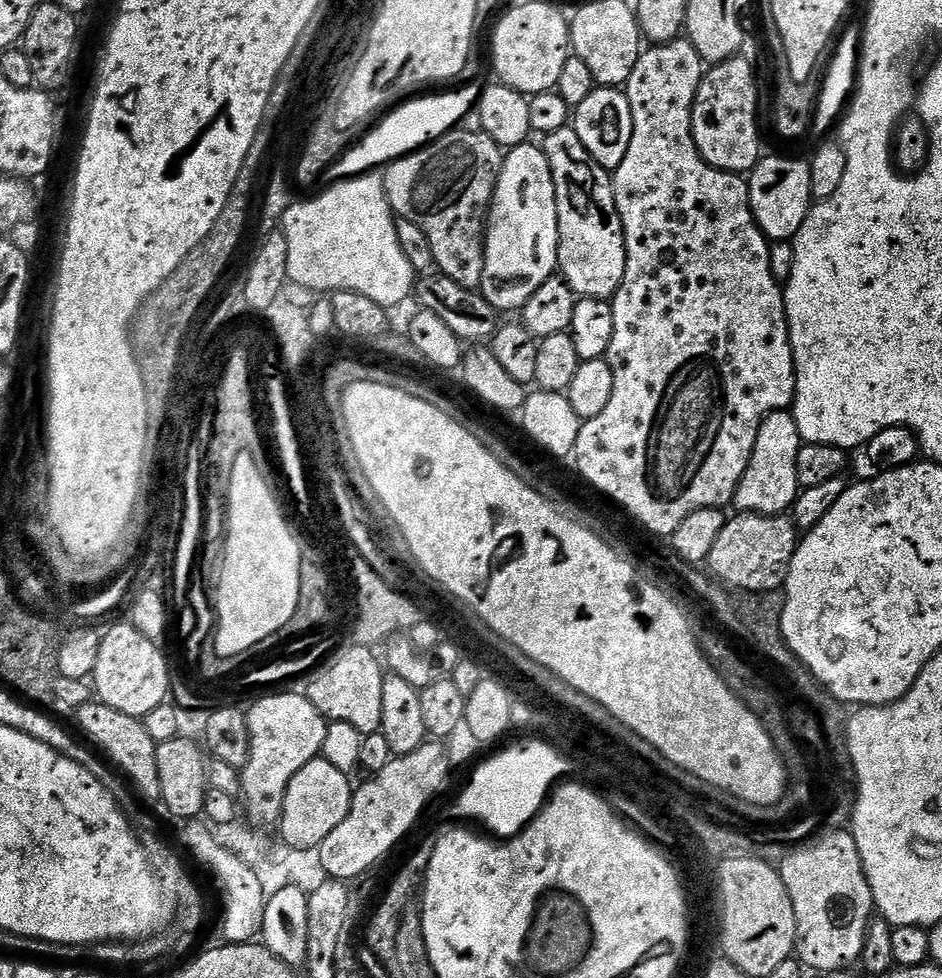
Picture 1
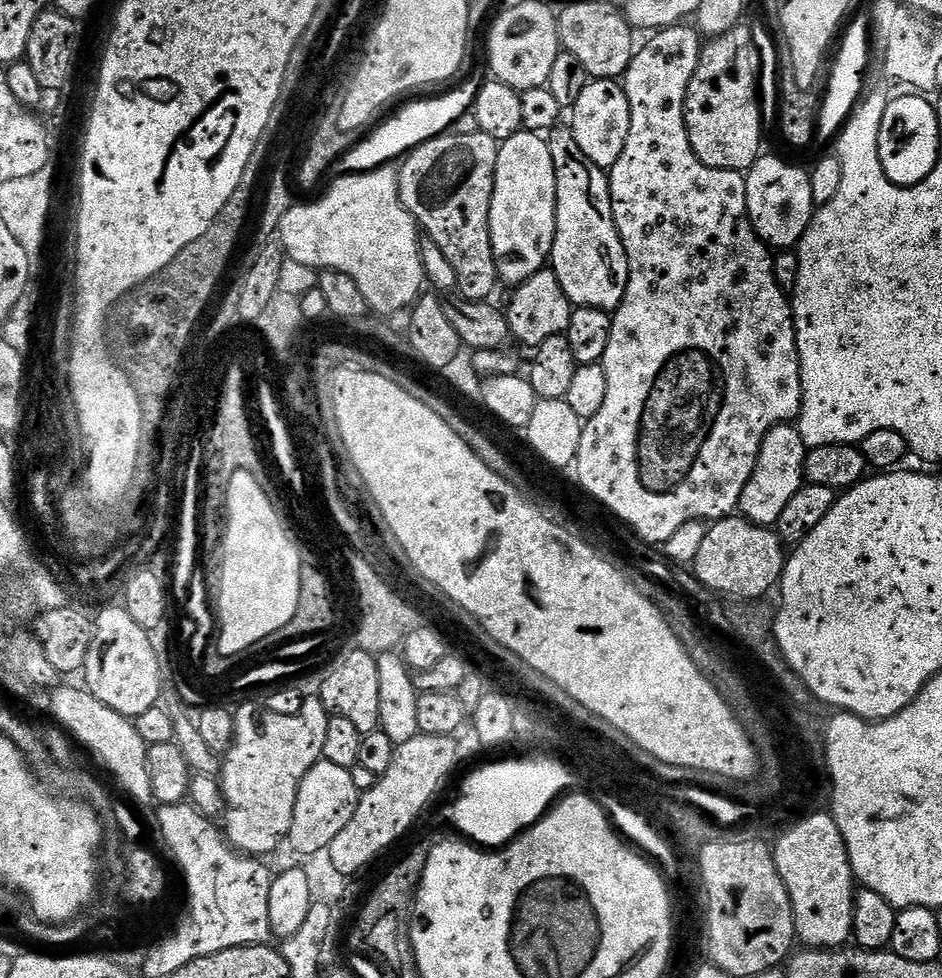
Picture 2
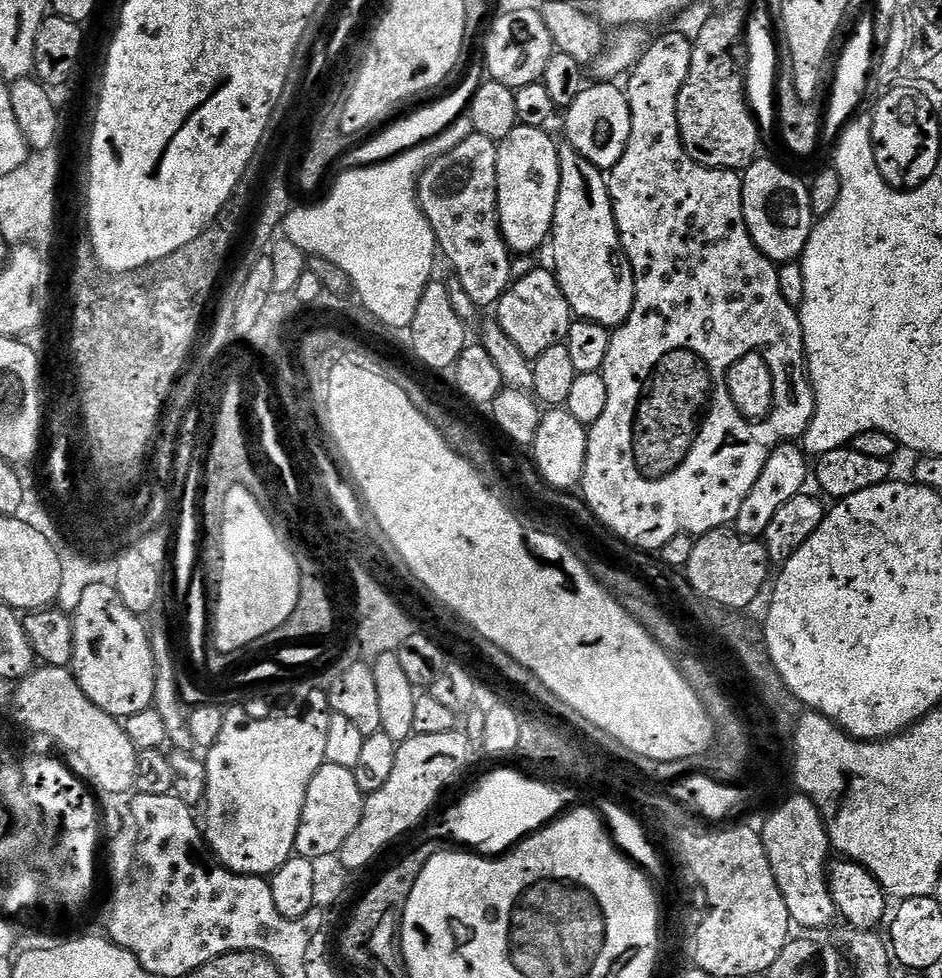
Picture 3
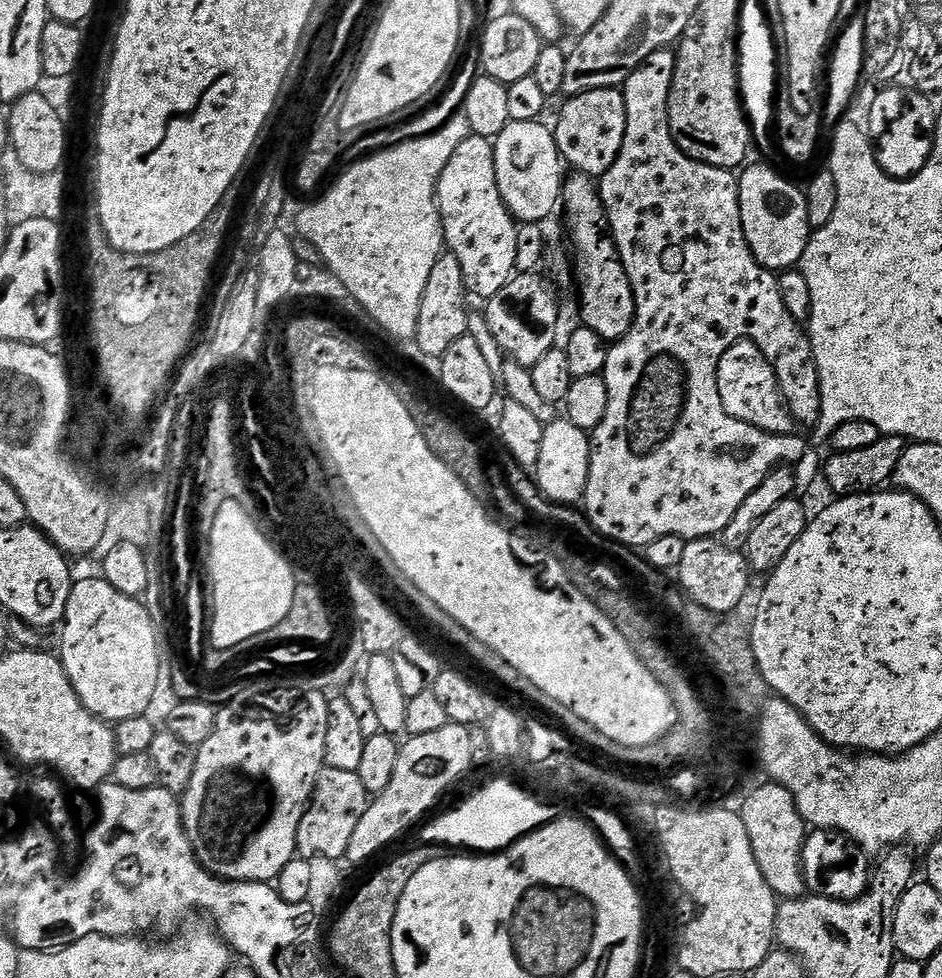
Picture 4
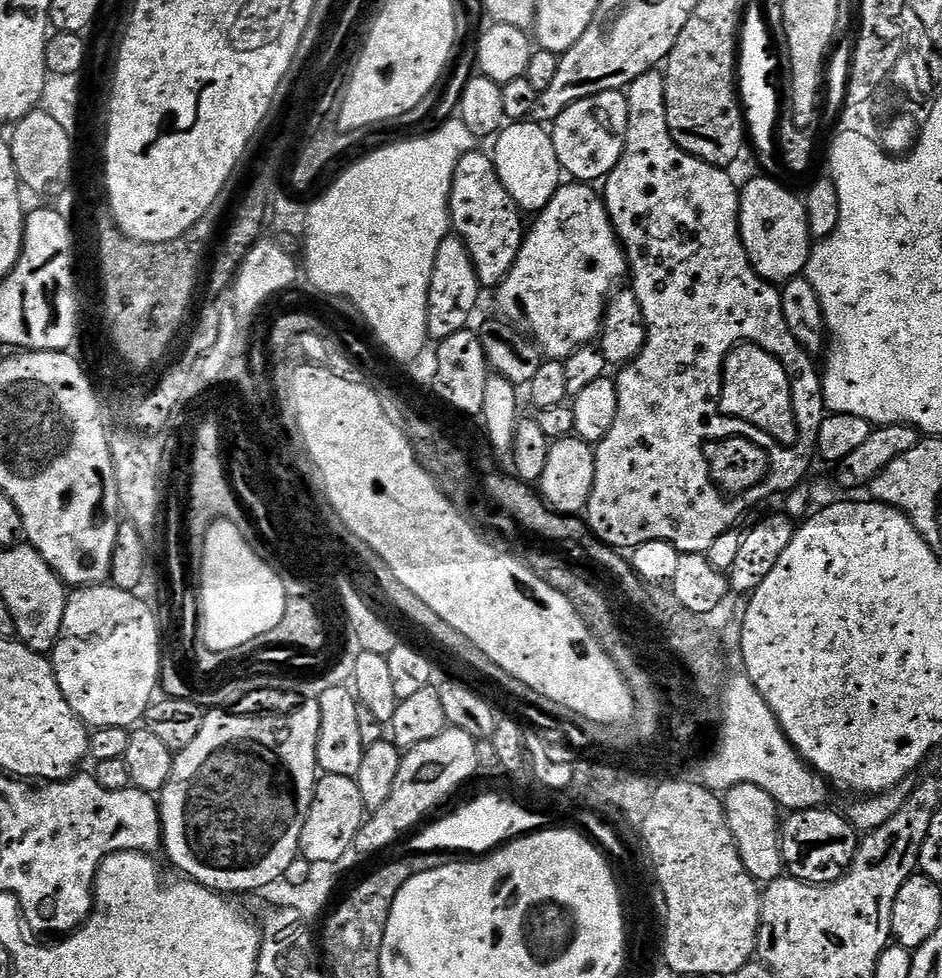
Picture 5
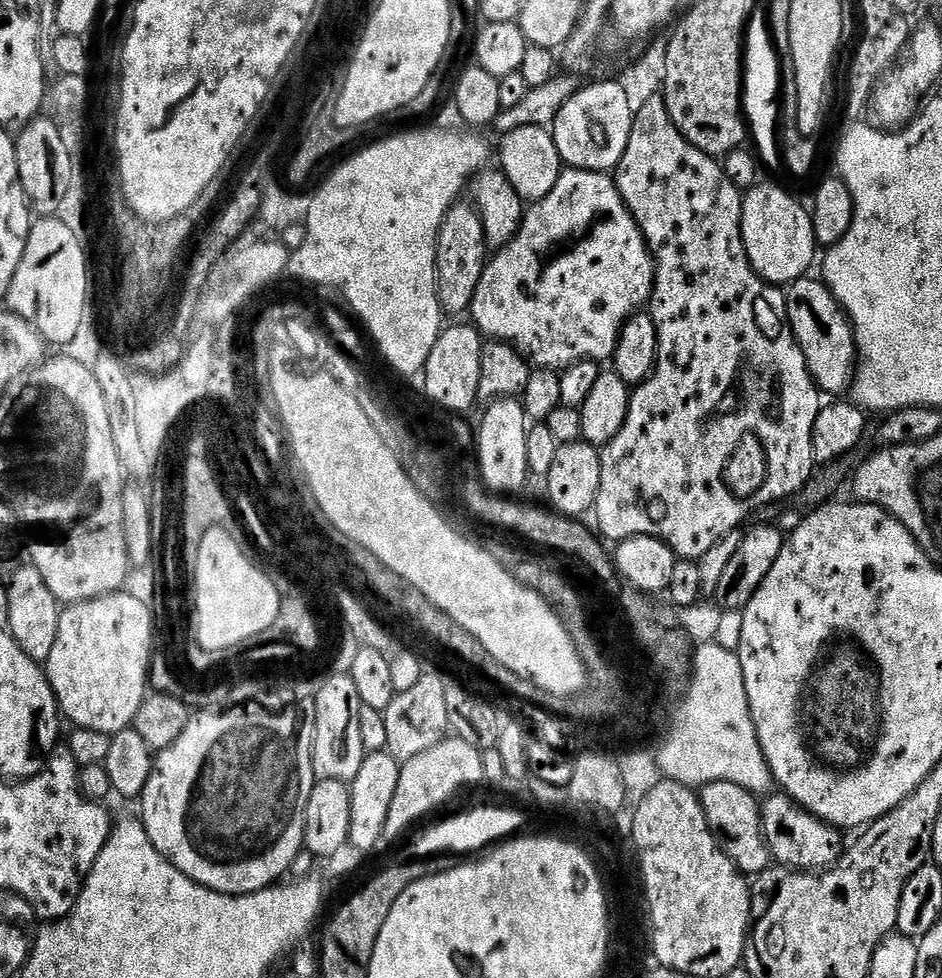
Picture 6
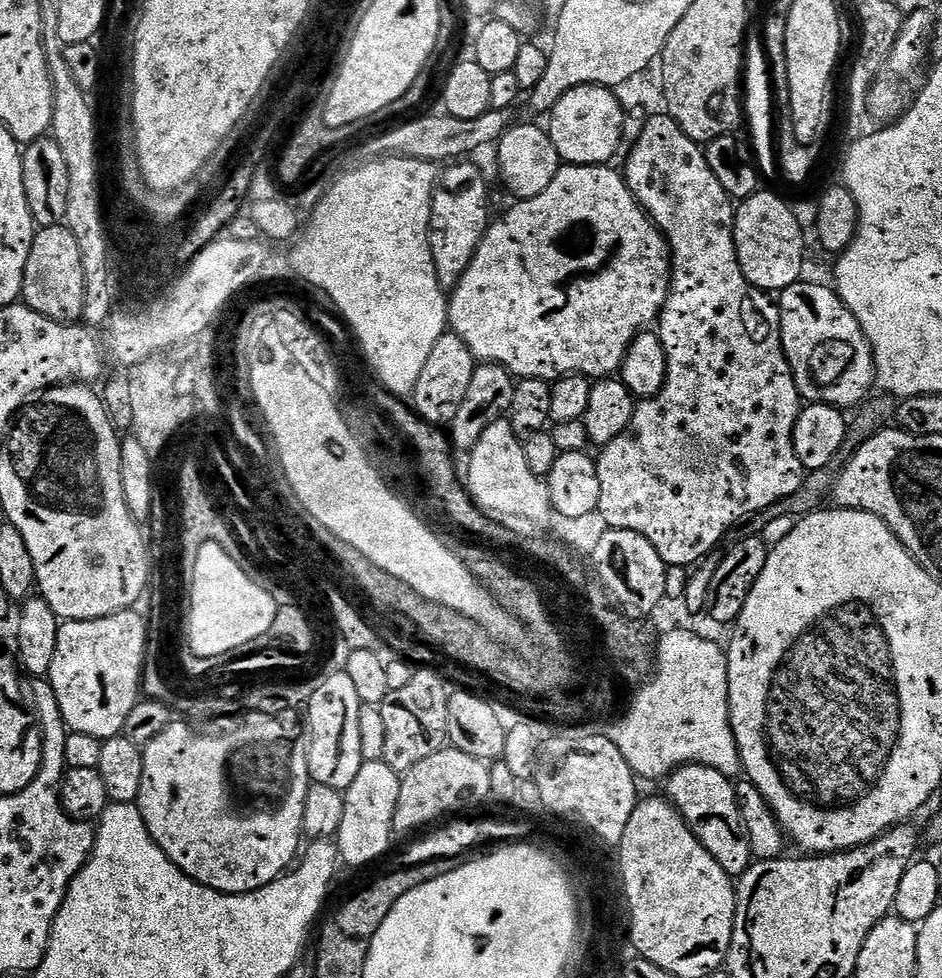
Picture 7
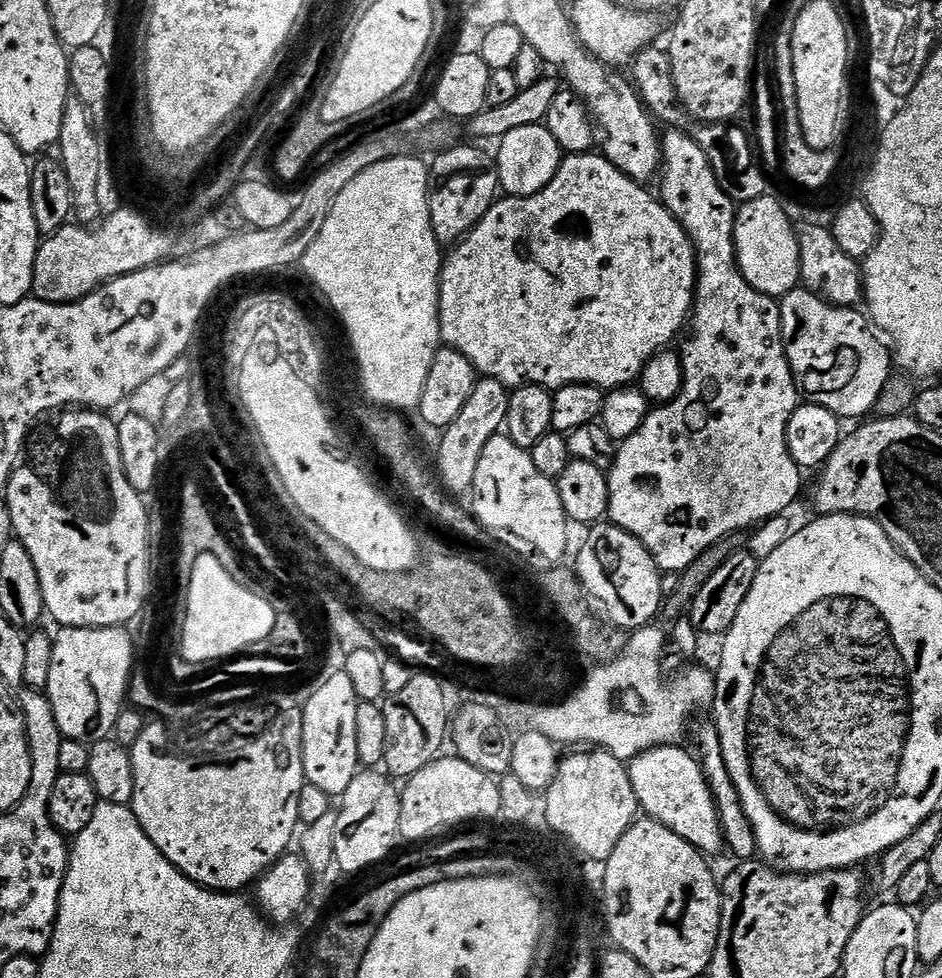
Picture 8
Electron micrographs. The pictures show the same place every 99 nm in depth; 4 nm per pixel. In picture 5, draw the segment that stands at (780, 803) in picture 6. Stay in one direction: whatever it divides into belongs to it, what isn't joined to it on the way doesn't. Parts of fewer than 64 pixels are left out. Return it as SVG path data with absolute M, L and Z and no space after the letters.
M828 806L793 812L783 821L780 833L780 849L787 875L808 884L834 884L851 870L861 839L861 833L851 819L831 812Z

